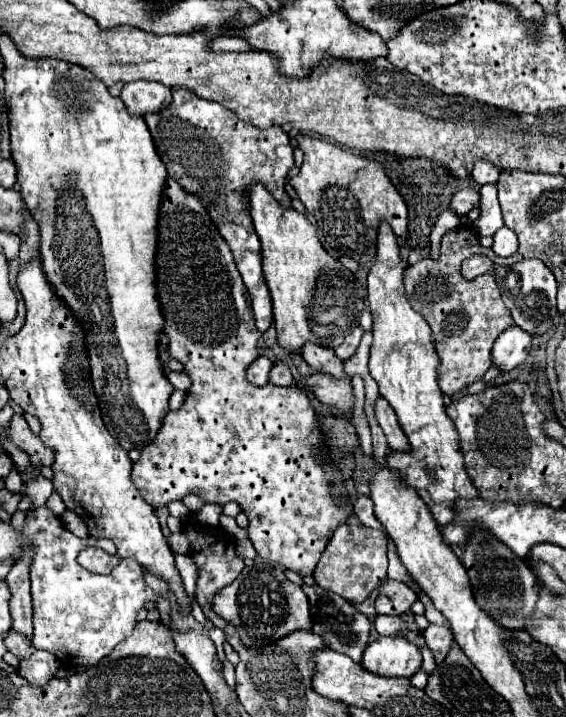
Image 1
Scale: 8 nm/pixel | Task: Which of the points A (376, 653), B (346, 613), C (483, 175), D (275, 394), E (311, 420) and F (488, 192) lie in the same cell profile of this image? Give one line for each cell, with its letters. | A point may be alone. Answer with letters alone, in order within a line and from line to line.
A
B
C
D E
F

